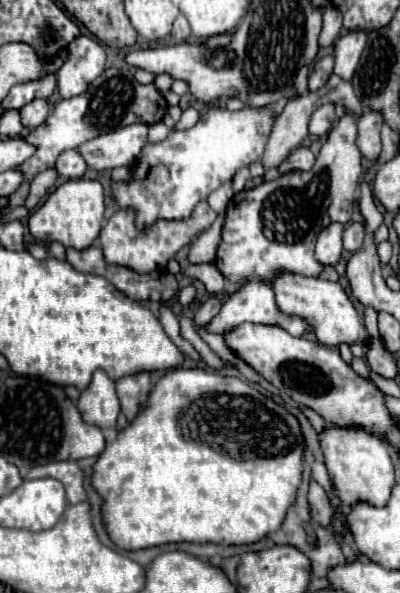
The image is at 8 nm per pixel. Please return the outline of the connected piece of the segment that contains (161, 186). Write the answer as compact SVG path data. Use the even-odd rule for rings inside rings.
M243 107L239 111L209 109L195 127L171 131L161 143L147 143L137 159L133 183L113 183L115 203L121 209L133 207L139 227L147 227L159 217L187 219L191 209L219 185L231 181L239 167L263 157L275 119L273 107Z

